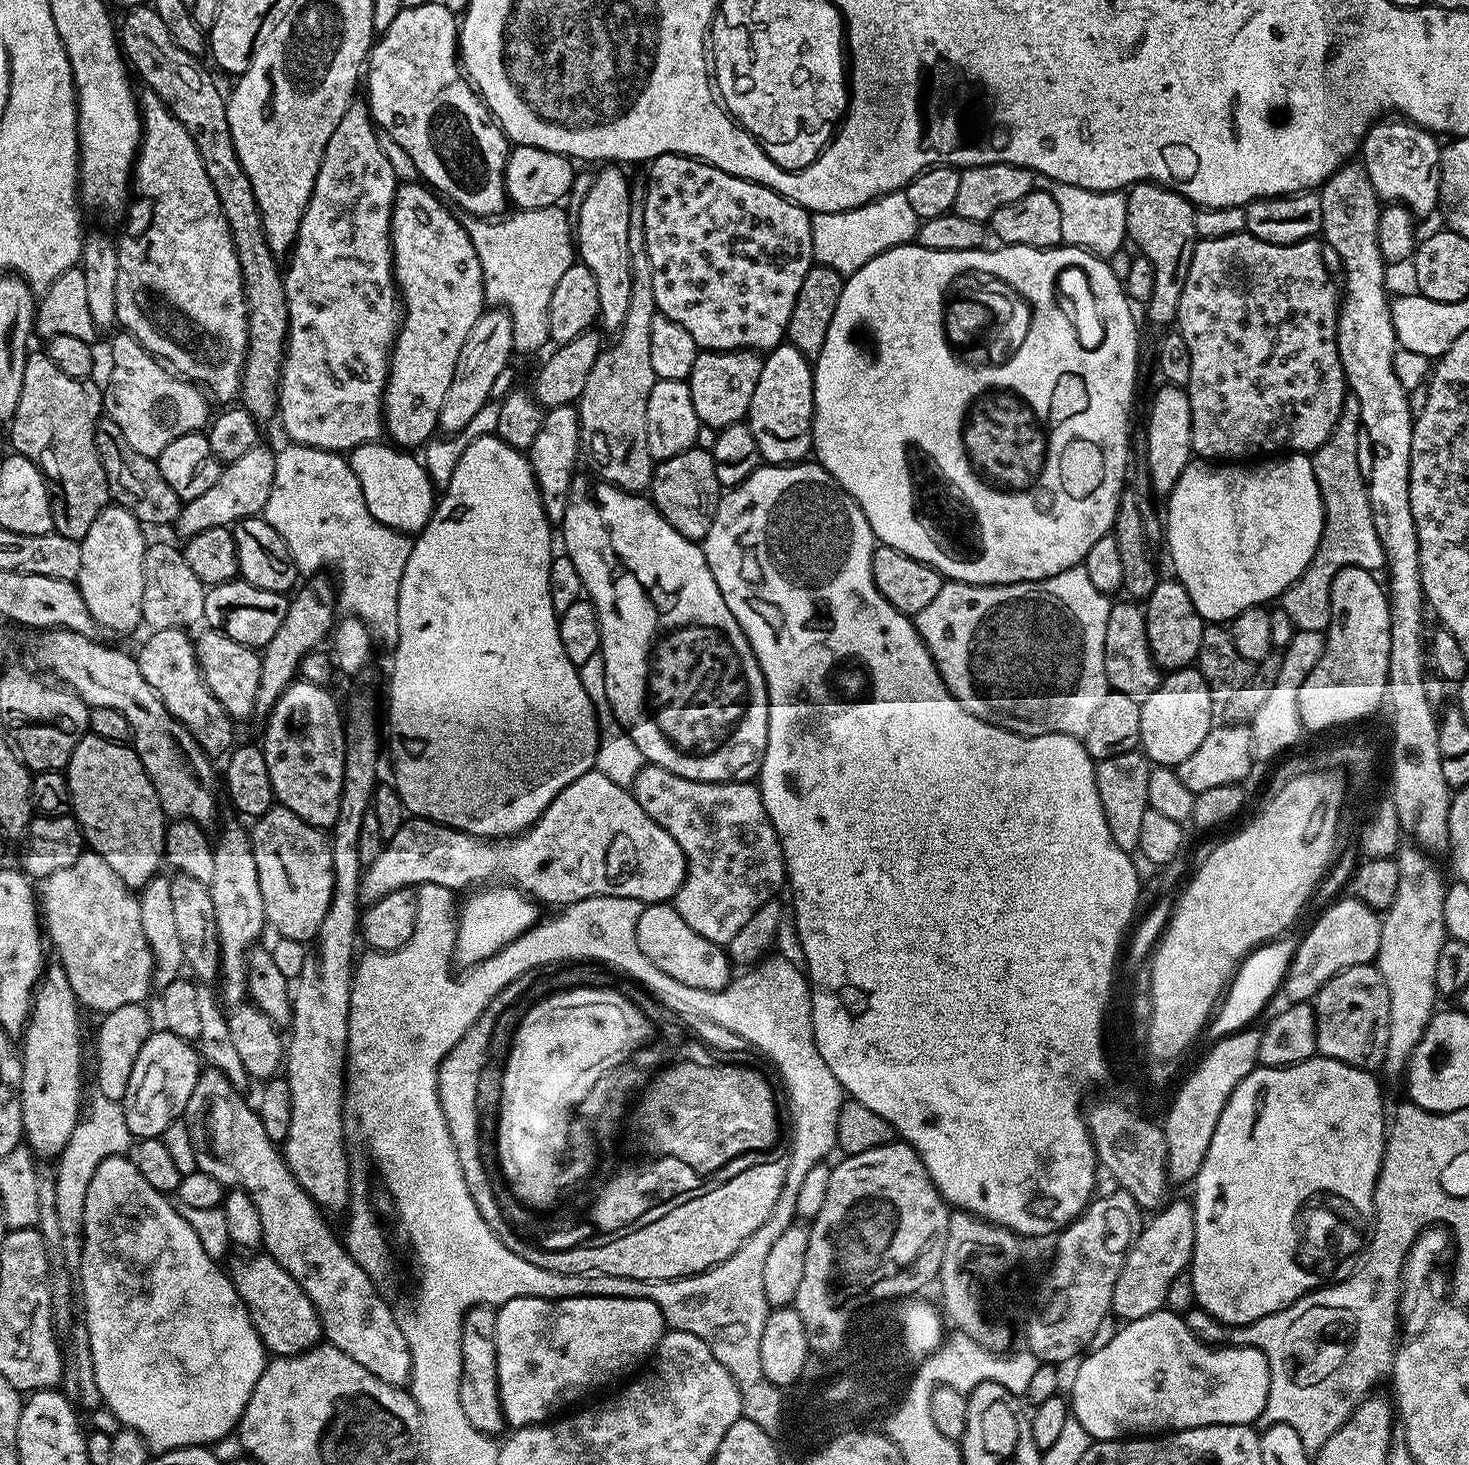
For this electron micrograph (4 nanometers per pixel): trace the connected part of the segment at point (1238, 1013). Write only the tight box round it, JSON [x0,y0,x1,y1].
[1206,934,1297,1039]

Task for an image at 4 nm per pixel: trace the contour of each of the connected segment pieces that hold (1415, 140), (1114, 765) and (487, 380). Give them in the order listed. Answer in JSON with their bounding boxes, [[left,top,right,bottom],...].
[[1362,118,1441,218],[1095,750,1152,854],[438,308,514,434]]

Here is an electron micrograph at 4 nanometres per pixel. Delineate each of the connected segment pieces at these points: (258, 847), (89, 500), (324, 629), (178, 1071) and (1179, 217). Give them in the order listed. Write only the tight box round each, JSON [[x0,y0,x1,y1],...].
[[250,806,332,941],[10,351,110,541],[255,578,338,717],[122,1030,202,1137],[1126,182,1198,330]]

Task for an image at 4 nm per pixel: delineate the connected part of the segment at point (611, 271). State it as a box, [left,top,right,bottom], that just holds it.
[574,166,632,333]

